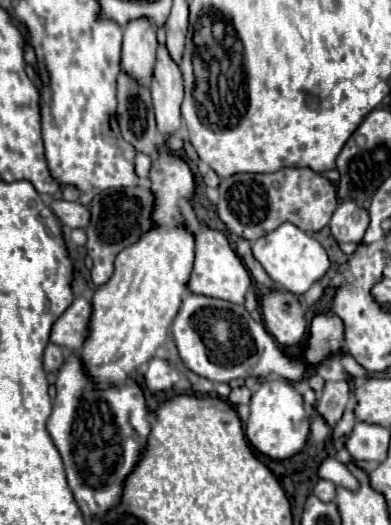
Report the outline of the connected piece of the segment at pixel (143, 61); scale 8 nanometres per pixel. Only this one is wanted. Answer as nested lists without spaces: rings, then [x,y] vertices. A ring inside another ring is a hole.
[[[134,19],[124,27],[122,43],[122,69],[130,71],[138,83],[150,85],[150,71],[154,67],[156,55],[156,25],[146,19]]]

